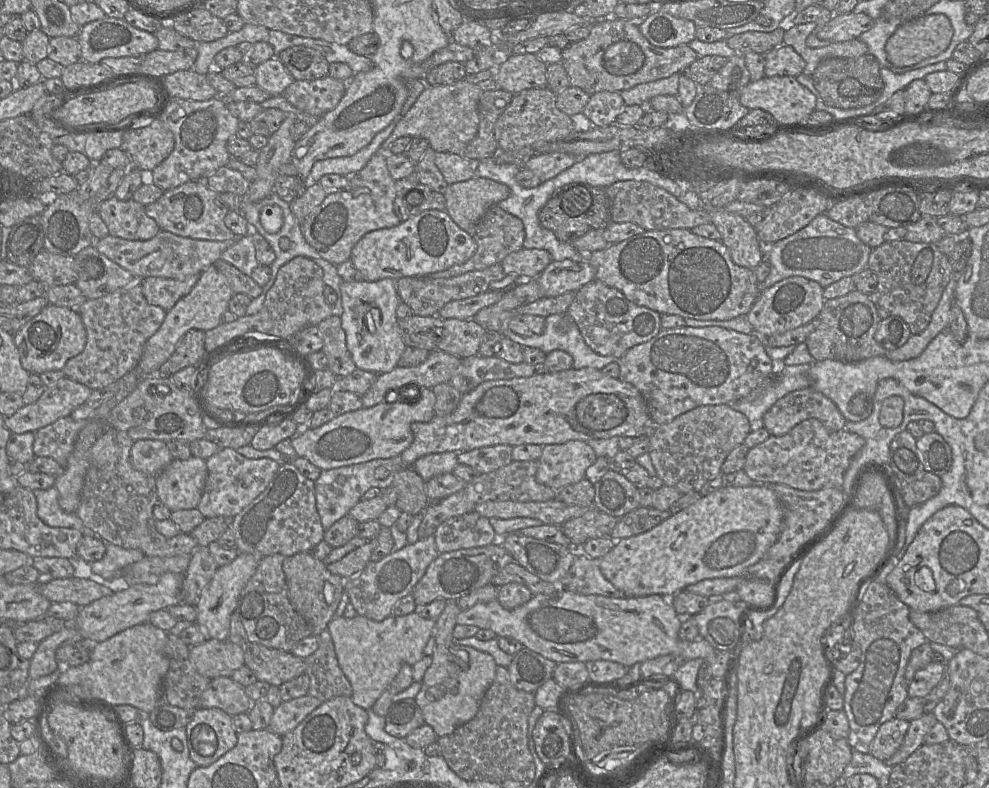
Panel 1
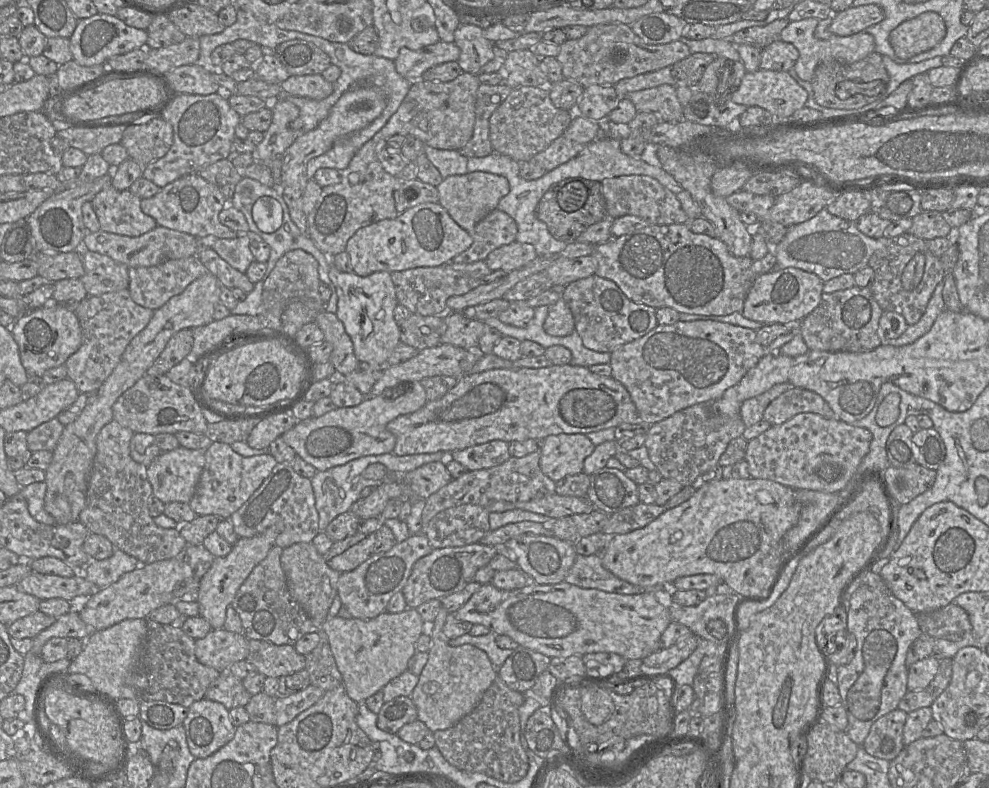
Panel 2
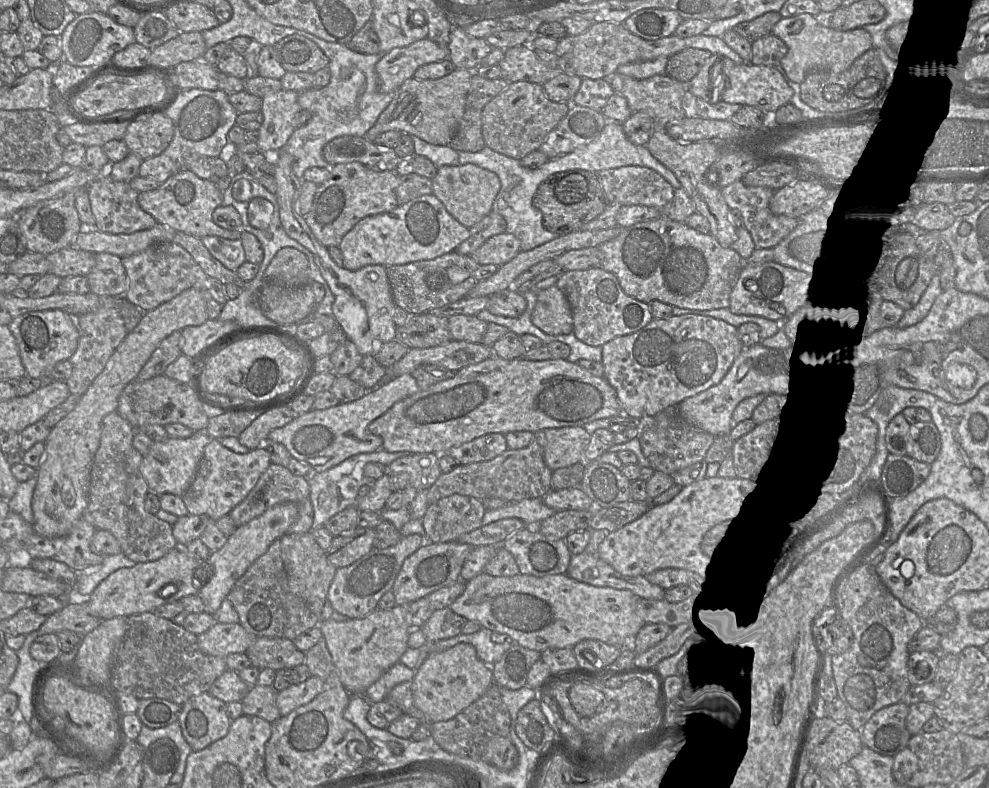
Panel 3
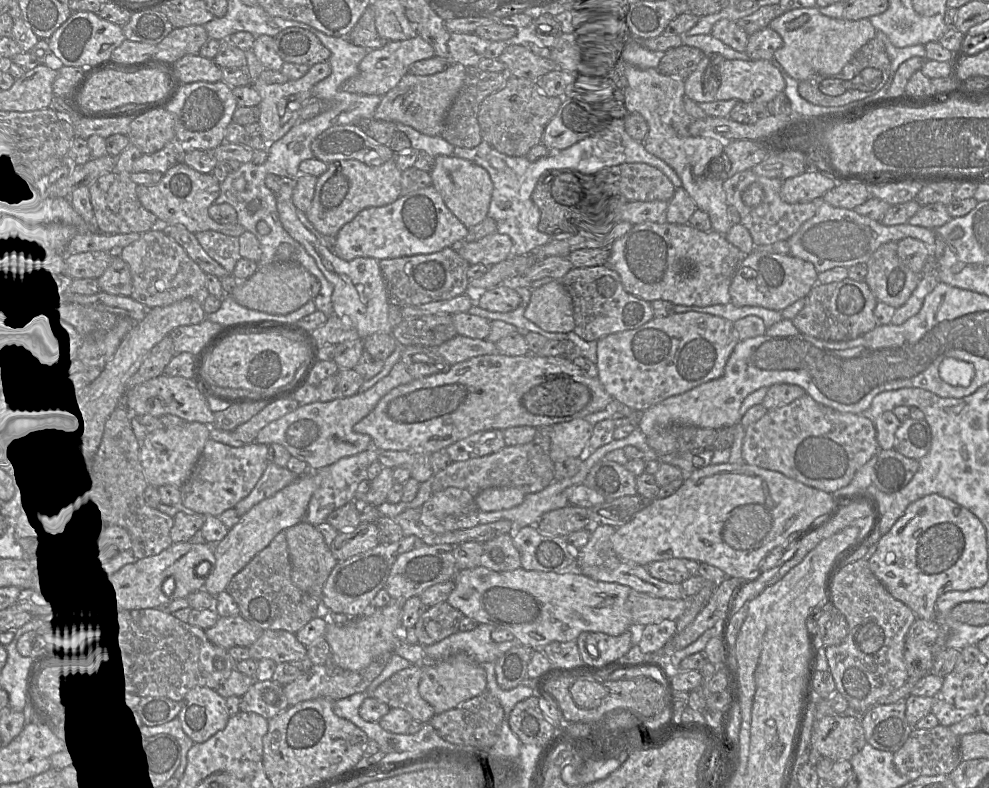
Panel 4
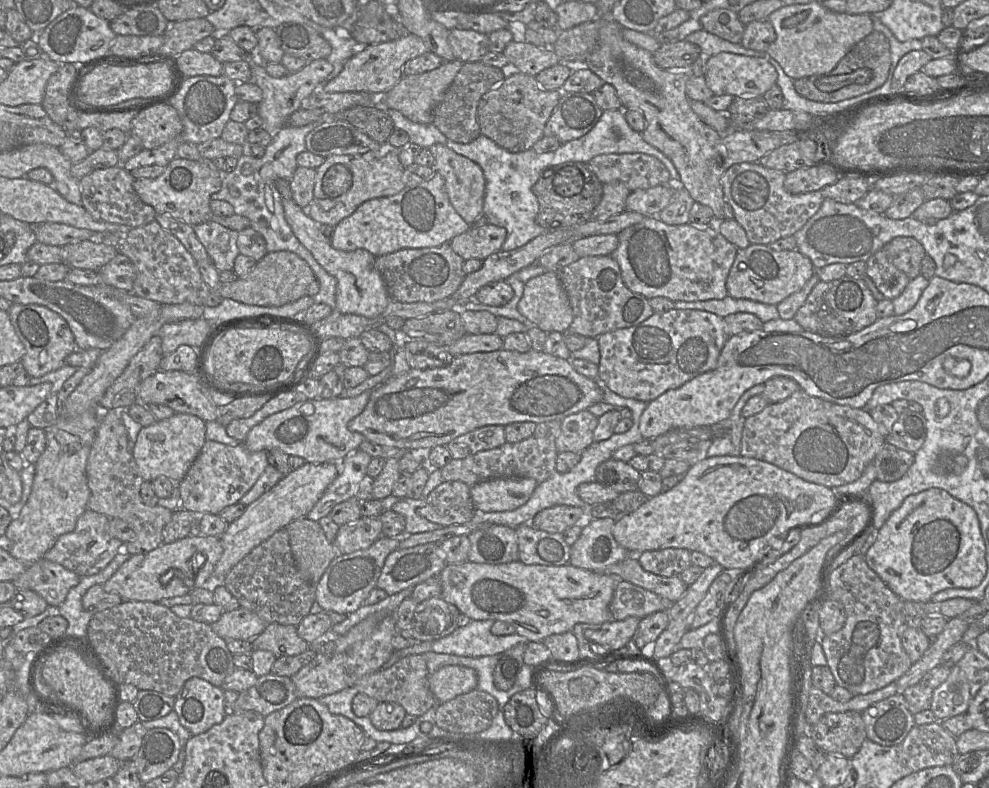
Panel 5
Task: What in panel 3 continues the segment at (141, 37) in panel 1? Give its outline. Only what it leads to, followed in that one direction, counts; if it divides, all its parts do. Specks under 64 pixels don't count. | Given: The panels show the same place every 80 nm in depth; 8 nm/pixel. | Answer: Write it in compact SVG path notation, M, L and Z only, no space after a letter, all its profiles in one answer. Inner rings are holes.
M98 12L76 15L60 38L64 61L73 66L93 68L112 60L117 52L136 43L134 28L120 25L107 14Z

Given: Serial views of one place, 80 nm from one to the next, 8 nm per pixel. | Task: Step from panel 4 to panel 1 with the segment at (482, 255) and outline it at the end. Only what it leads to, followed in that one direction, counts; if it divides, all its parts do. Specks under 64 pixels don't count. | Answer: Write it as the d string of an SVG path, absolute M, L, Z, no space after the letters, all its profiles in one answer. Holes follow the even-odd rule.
M527 249L509 254L501 267L506 275L517 275L520 280L537 279L553 261L551 254L543 249Z

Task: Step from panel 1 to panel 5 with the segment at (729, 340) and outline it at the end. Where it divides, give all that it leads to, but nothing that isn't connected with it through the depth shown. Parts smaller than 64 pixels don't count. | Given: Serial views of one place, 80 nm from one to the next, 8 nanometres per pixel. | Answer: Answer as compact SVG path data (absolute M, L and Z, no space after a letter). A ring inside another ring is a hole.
M677 309L654 312L638 325L596 338L600 352L597 380L621 397L649 403L668 390L714 370L728 338L723 318L713 313Z

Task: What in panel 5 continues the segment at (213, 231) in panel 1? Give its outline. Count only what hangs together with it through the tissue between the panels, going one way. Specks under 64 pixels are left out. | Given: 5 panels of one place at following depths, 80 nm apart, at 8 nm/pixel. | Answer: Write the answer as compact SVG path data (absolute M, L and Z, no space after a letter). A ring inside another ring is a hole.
M175 157L164 167L164 171L157 178L134 179L133 188L139 198L145 204L151 206L156 214L168 214L191 226L214 221L228 229L239 232L250 226L246 217L237 214L220 217L214 215L210 210L211 196L221 189L223 176L211 161L203 159L193 161Z

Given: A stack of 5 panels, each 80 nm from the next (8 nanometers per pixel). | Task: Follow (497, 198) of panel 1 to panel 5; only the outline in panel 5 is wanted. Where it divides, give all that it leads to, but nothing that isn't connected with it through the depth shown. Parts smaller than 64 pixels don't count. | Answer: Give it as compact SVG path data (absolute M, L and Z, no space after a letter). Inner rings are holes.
M435 144L429 150L435 158L434 171L443 177L451 205L472 225L483 215L486 185L483 170L447 145Z

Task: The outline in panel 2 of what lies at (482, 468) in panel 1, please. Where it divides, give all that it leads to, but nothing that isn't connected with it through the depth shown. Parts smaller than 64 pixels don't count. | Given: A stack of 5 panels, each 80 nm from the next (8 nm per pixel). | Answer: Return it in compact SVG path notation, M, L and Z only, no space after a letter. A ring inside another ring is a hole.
M493 440L450 453L451 459L462 464L467 470L488 469L498 466L510 458L509 444Z

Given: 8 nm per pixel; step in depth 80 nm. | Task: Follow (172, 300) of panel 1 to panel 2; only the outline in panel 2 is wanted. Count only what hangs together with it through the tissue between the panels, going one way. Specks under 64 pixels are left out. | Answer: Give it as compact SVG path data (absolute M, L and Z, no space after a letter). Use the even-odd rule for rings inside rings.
M195 256L168 260L156 266L130 267L128 290L135 303L157 310L206 273L207 269Z

